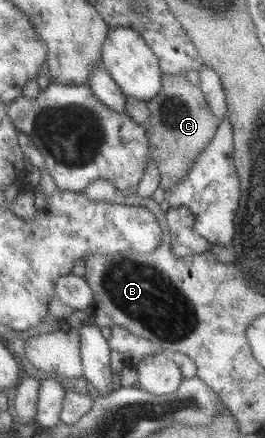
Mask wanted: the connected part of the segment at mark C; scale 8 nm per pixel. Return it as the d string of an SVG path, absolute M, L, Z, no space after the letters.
M164 74L163 89L152 101L147 132L151 153L160 173L160 187L165 191L172 185L182 183L194 163L215 138L220 118L212 112L207 96L201 86L193 84L187 74Z

